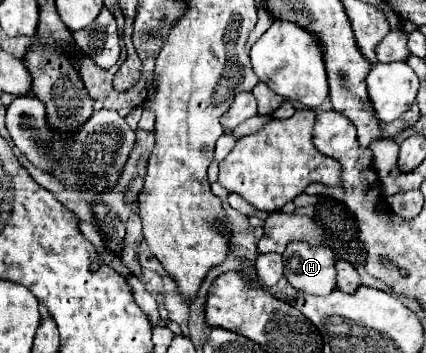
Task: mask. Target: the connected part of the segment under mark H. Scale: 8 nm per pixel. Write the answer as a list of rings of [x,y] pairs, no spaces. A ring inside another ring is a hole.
[[[289,242],[283,254],[285,278],[299,292],[329,294],[335,282],[335,256],[327,246],[309,246],[307,242]]]

